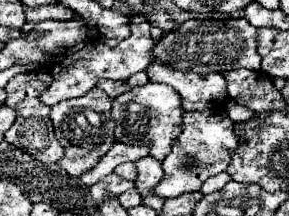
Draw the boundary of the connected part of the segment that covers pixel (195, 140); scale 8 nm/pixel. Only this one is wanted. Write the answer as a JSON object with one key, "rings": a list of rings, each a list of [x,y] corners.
{"rings":[[[190,111],[182,117],[182,133],[174,139],[172,151],[162,161],[164,177],[156,185],[154,193],[162,199],[180,197],[190,191],[200,191],[202,183],[208,177],[214,177],[228,169],[232,153],[236,151],[236,135],[234,135],[234,123],[228,119],[226,111]]]}

